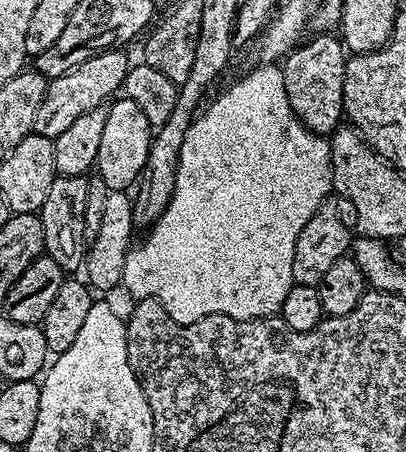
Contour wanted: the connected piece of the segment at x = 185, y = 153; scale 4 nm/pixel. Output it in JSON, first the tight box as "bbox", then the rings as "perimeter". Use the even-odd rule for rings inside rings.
{"bbox":[125,63,334,323],"perimeter":[[[266,63],[263,67],[252,68],[243,79],[236,80],[206,112],[204,111],[190,124],[184,137],[184,145],[180,145],[174,195],[166,206],[165,213],[149,230],[150,237],[146,244],[139,251],[137,248],[126,261],[125,286],[130,286],[131,293],[138,299],[158,300],[162,310],[177,323],[195,323],[205,315],[227,315],[236,320],[277,316],[284,305],[284,297],[288,297],[290,288],[295,284],[292,261],[296,249],[296,237],[300,237],[300,229],[308,225],[308,221],[327,200],[329,195],[326,194],[332,191],[334,168],[330,144],[315,131],[309,131],[295,115],[288,101],[288,93],[284,89],[284,73],[278,65],[273,67],[272,64]]]}

